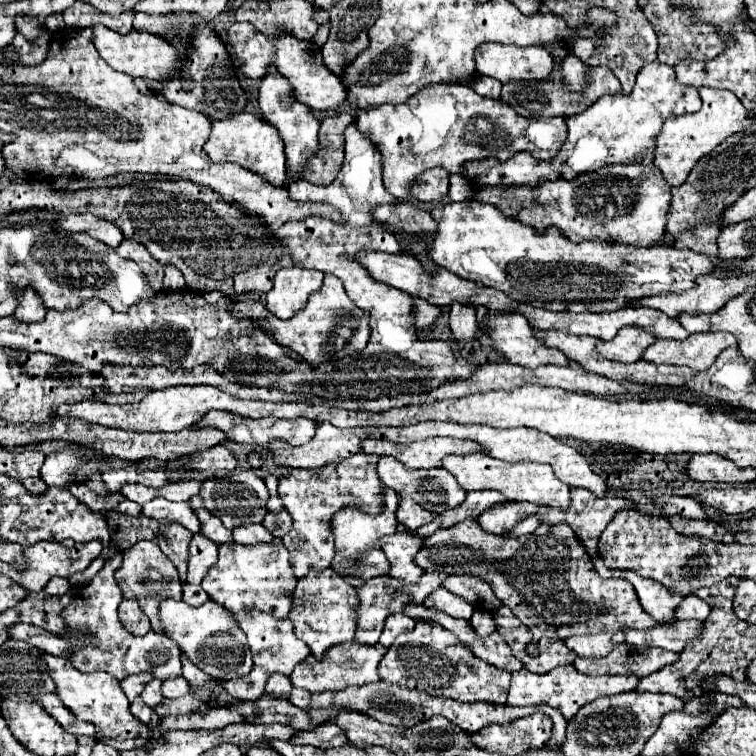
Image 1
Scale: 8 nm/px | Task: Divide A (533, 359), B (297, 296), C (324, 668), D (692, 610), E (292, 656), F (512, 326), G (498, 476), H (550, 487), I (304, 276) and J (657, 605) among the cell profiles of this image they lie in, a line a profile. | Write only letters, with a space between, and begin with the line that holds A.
A F
B I
C
D
E
G H
J

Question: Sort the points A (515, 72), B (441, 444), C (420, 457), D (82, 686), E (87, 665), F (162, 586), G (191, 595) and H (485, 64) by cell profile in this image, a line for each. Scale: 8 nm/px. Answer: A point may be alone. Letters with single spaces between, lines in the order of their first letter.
A H
B C
D
E
F
G

